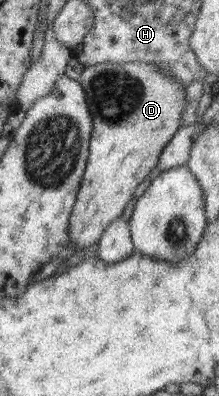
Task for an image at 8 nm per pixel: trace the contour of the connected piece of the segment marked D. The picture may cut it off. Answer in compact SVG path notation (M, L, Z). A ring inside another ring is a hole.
M108 62L86 67L78 82L84 89L86 104L94 120L94 130L89 142L90 156L70 215L70 238L65 255L98 243L104 229L114 219L122 218L122 212L135 196L136 188L150 174L150 170L157 166L163 148L181 127L182 117L187 109L185 86L178 79L142 62Z

